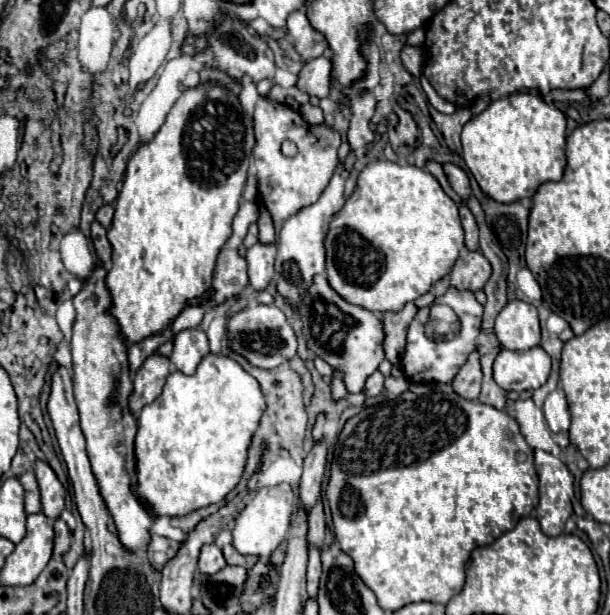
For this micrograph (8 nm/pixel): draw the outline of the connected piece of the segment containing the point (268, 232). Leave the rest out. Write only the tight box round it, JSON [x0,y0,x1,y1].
[258,209,276,245]

